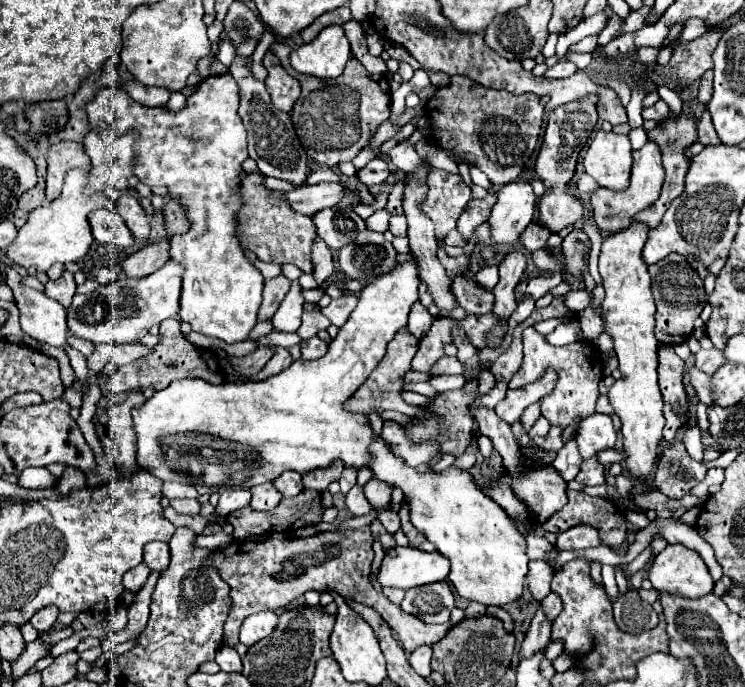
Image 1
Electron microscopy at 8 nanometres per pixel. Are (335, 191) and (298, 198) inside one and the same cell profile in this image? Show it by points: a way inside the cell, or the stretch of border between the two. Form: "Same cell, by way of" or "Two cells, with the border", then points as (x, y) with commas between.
Same cell, by way of (316, 195)

